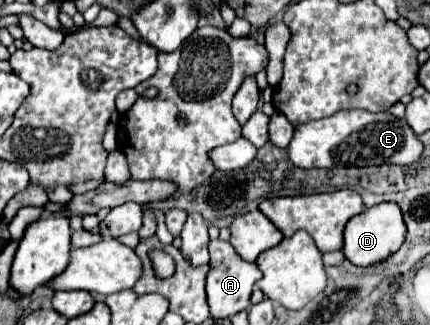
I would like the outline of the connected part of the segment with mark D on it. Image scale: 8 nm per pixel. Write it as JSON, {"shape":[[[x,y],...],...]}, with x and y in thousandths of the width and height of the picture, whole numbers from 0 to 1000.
{"shape":[[[881,625],[812,674],[812,686],[802,692],[798,778],[821,815],[853,822],[853,815],[895,803],[905,785],[928,772],[928,760],[937,754],[942,717],[947,717],[947,705],[942,705],[928,631],[923,625]]]}

